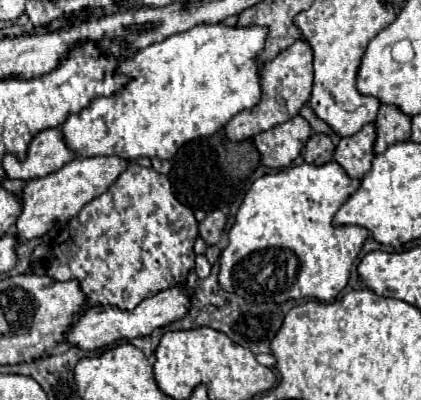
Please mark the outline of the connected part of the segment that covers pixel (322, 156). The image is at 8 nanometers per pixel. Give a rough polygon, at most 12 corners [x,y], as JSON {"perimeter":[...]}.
{"perimeter":[[326,133],[308,139],[304,159],[322,165],[332,161],[334,141]]}

